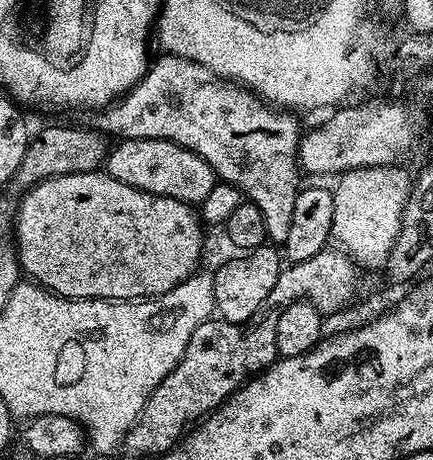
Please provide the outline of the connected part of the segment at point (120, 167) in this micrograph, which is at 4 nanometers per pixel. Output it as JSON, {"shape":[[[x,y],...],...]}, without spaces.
{"shape":[[[119,140],[116,145],[107,153],[105,171],[107,175],[117,178],[117,182],[125,182],[125,186],[199,206],[217,183],[209,162],[180,144],[168,140]]]}

